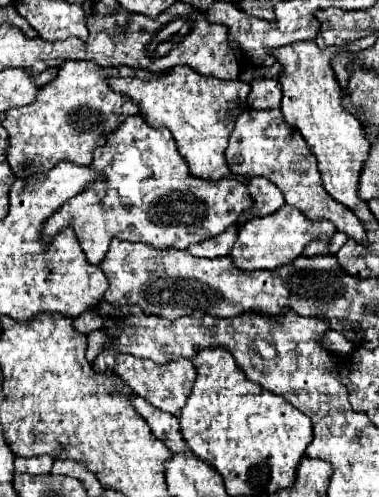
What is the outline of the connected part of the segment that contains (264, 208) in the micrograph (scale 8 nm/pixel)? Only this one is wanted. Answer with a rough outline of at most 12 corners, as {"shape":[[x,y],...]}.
{"shape":[[266,177],[248,181],[254,213],[270,215],[286,205],[284,195]]}

